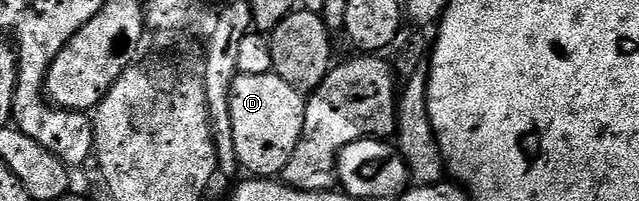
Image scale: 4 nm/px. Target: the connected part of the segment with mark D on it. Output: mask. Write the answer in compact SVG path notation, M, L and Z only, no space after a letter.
M275 72L266 74L236 75L230 86L230 126L234 126L234 150L238 154L240 168L252 178L276 178L280 171L290 162L294 155L294 146L298 146L298 138L302 138L302 126L306 122L305 93L300 92L290 82L286 82Z

